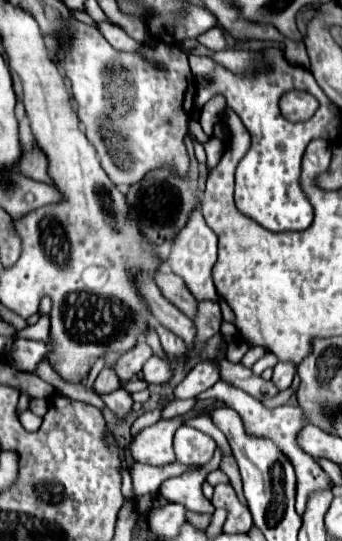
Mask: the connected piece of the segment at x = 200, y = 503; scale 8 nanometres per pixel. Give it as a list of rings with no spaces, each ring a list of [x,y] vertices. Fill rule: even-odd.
[[[217,459],[207,463],[205,467],[201,467],[199,471],[189,471],[189,473],[183,473],[179,477],[171,477],[167,479],[159,493],[173,501],[173,503],[180,503],[185,505],[186,509],[202,514],[212,514],[215,511],[211,501],[203,497],[201,493],[201,483],[205,481],[205,475],[213,469],[217,469],[219,463]]]

